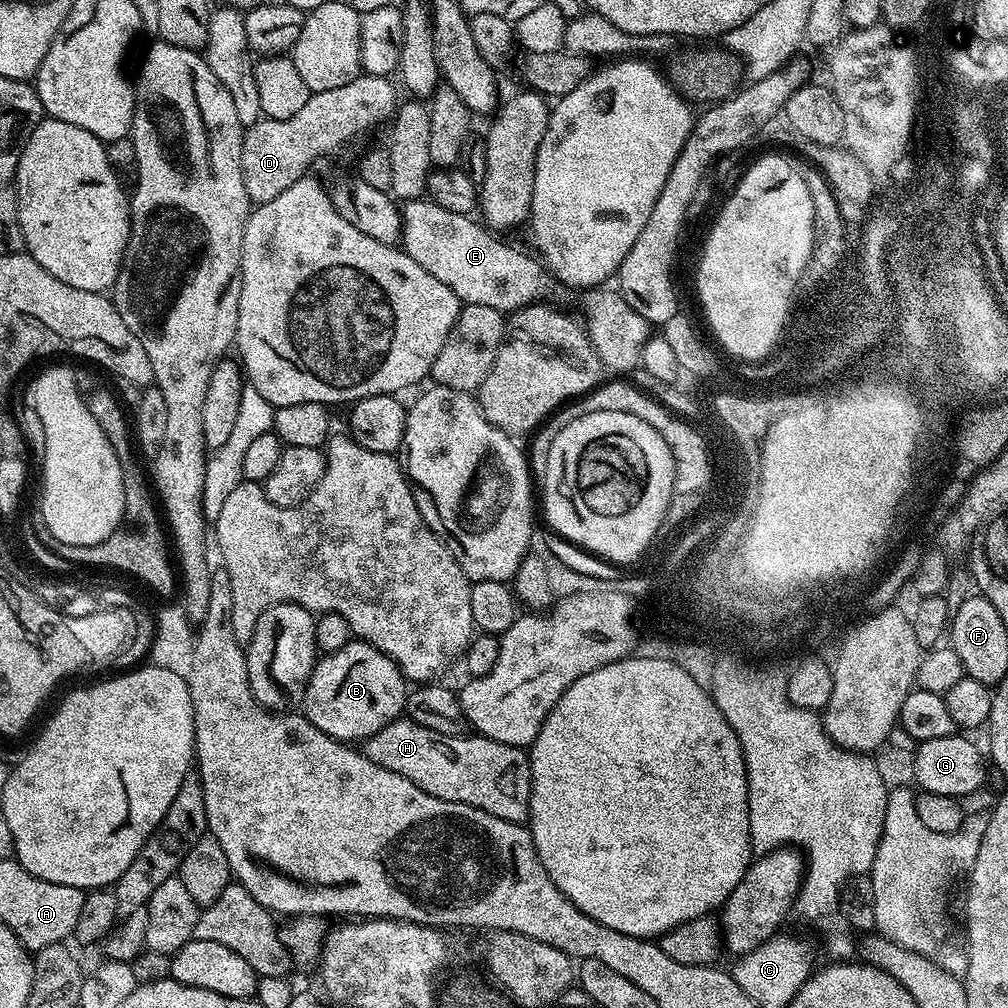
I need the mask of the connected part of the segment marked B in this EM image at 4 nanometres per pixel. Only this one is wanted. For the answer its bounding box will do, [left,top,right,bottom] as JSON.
[302,638,409,742]

